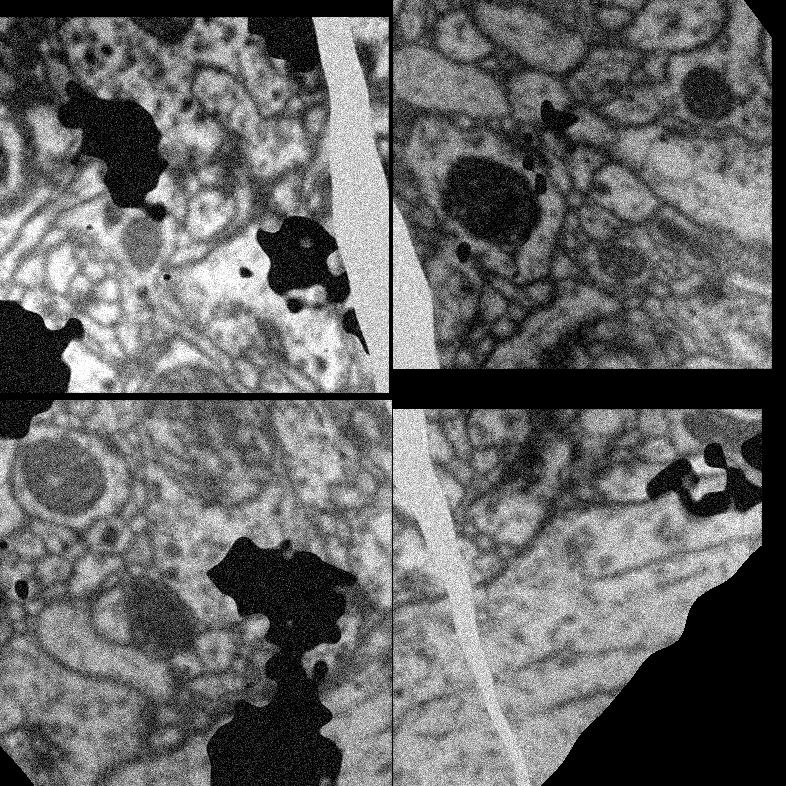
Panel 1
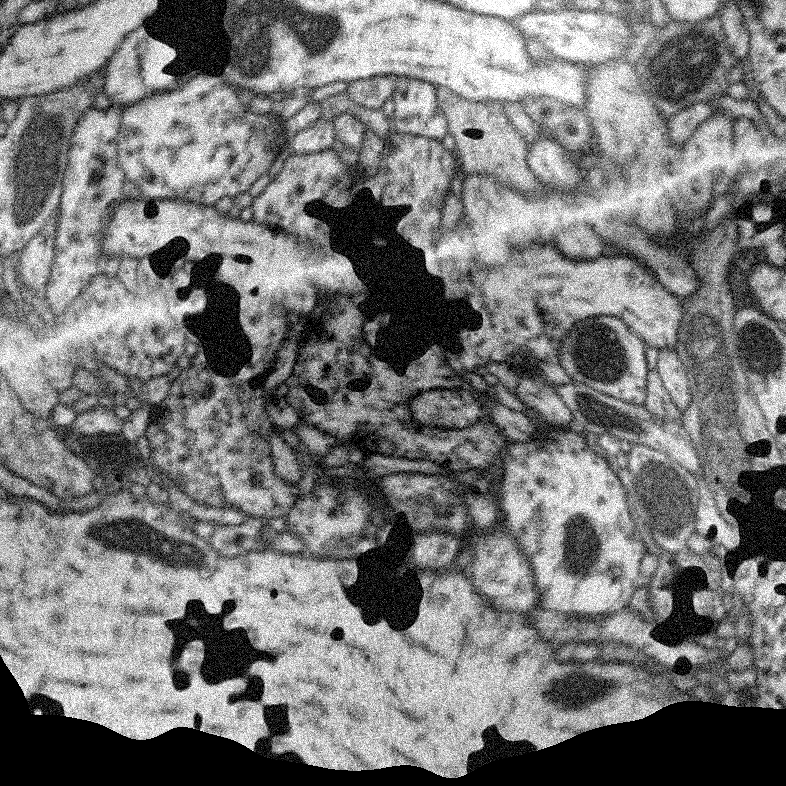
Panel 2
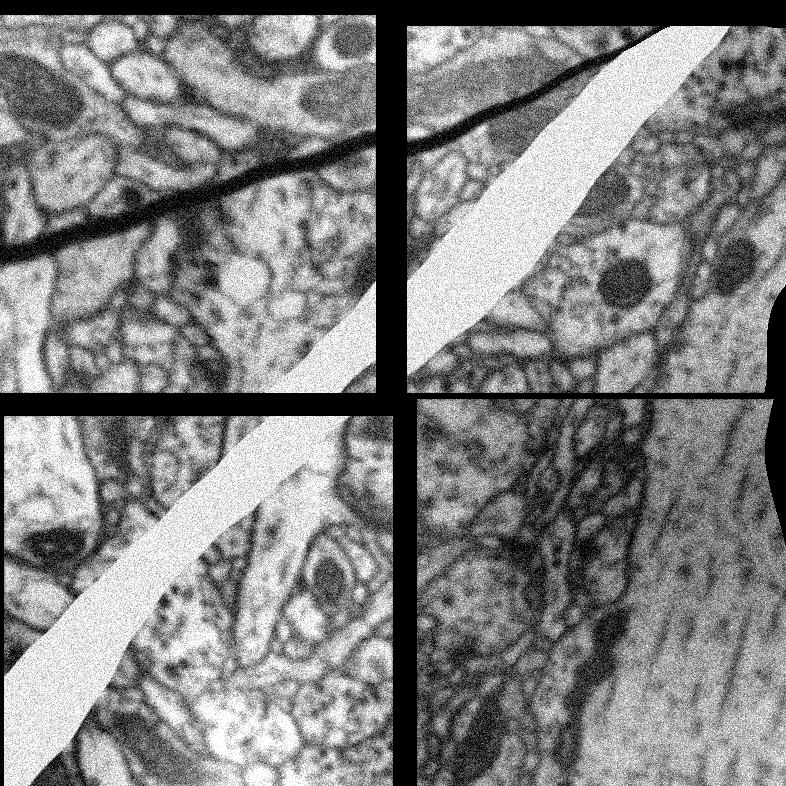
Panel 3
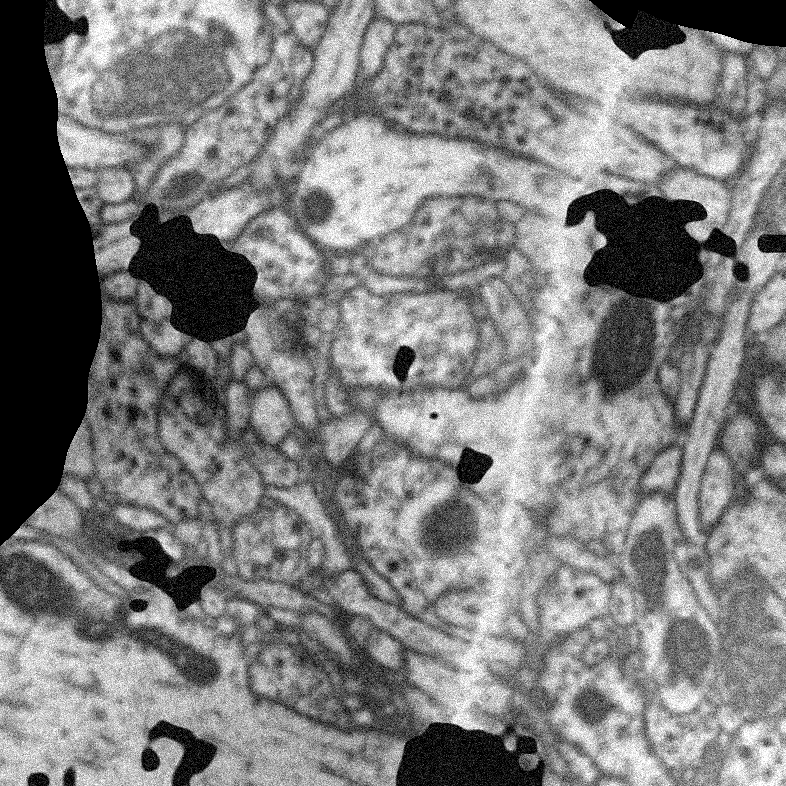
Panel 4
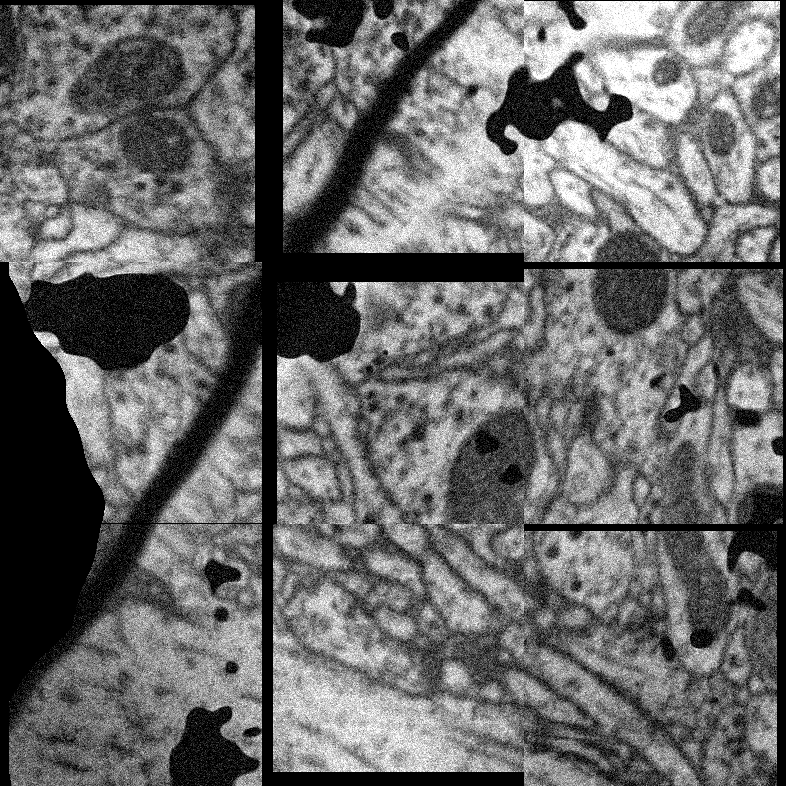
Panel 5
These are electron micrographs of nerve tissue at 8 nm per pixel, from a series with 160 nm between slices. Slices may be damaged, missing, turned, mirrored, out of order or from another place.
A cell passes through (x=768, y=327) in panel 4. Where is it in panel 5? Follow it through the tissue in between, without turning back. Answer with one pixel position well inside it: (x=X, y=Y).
(x=753, y=246)

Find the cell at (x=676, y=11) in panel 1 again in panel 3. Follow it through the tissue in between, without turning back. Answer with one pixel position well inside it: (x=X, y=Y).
(x=283, y=30)

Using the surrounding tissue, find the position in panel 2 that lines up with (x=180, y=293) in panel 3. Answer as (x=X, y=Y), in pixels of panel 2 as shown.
(x=450, y=205)

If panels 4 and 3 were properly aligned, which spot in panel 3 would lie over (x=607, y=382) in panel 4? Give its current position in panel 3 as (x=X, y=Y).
(x=243, y=237)

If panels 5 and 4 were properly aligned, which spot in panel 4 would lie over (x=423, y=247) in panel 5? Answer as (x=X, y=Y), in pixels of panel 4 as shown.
(x=400, y=334)

